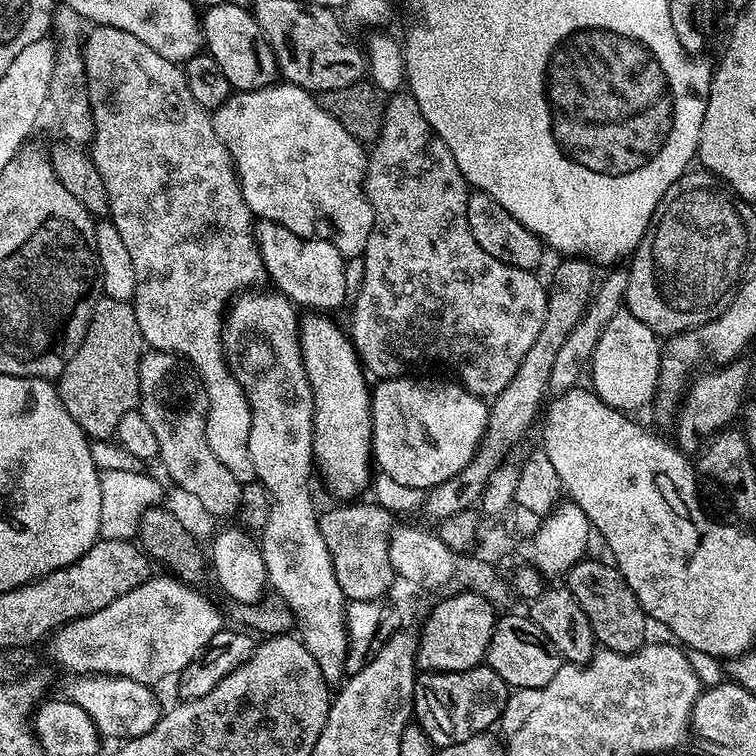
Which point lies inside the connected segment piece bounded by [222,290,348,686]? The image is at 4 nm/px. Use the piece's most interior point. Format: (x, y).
(261, 335)

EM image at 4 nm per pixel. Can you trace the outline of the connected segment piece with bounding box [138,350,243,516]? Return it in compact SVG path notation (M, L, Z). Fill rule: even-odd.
M145 351L138 366L138 390L140 402L138 411L146 423L150 425L150 434L158 442L160 451L159 463L164 463L168 476L188 496L193 496L205 510L214 516L234 515L241 509L243 485L231 474L222 462L218 461L214 452L206 442L206 414L208 413L208 396L204 392L204 385L200 382L195 368L187 363L183 356L175 356L173 352Z

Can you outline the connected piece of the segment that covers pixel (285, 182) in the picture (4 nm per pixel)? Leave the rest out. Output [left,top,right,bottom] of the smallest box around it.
[211,82,374,258]

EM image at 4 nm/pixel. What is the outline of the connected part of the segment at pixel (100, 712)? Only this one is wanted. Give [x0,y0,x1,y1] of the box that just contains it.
[67,676,162,742]

